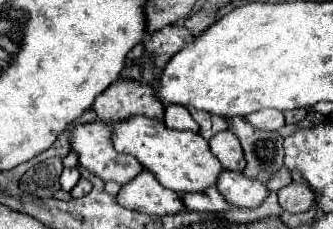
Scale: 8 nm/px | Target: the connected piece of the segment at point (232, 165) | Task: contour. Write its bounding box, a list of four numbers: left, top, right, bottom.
[209,132,245,172]

